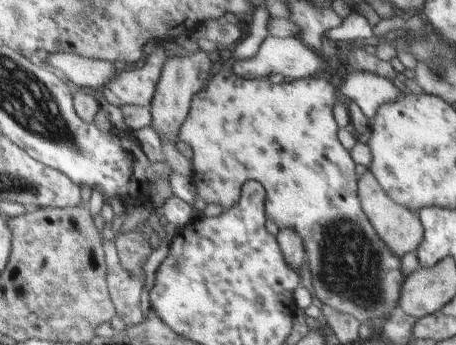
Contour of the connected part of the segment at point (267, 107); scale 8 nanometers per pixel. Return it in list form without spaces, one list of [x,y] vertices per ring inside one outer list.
[[[226,65],[219,66],[209,78],[209,83],[205,85],[205,89],[201,95],[197,97],[198,102],[194,99],[191,103],[191,112],[184,121],[183,131],[180,132],[180,141],[187,143],[193,152],[192,164],[195,169],[193,182],[196,186],[197,195],[208,205],[219,205],[223,210],[229,209],[240,196],[240,191],[244,182],[253,180],[257,181],[265,193],[264,214],[265,219],[270,219],[275,223],[278,229],[291,229],[295,231],[301,238],[303,251],[306,255],[306,273],[308,275],[308,289],[323,304],[342,314],[353,316],[357,321],[363,323],[371,323],[376,319],[382,322],[386,317],[394,311],[397,297],[399,297],[399,285],[403,281],[403,273],[401,273],[401,263],[399,263],[399,255],[396,251],[384,241],[373,229],[372,223],[368,220],[364,213],[360,199],[357,199],[357,191],[355,191],[355,173],[353,173],[353,160],[349,157],[349,153],[343,149],[343,143],[339,140],[339,132],[337,125],[333,121],[331,115],[331,107],[335,103],[335,91],[331,87],[329,81],[321,79],[321,77],[306,77],[294,79],[293,81],[285,81],[277,84],[277,89],[273,89],[273,84],[268,80],[261,79],[241,79],[230,71]]]

